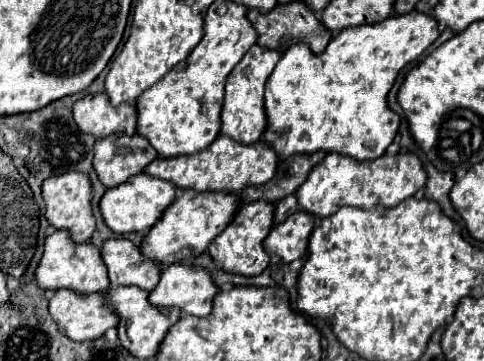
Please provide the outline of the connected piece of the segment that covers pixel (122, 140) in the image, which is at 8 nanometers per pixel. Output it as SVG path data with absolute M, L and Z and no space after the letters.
M108 135L96 143L94 169L110 189L142 173L158 159L156 149L142 135Z

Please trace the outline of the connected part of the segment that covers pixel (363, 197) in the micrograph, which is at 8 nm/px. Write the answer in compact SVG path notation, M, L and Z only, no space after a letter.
M328 153L326 159L312 169L304 185L300 185L296 197L304 211L316 217L328 217L346 205L362 207L362 209L376 207L376 205L394 207L404 199L412 197L418 189L422 189L426 185L426 179L428 179L426 169L414 153L384 155L380 159L372 159L370 163L362 163L348 155Z

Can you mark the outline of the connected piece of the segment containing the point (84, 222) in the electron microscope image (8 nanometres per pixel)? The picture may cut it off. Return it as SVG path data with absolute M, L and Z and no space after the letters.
M72 171L72 173L48 177L42 185L42 197L46 203L46 219L50 221L50 225L54 225L56 229L70 231L76 243L84 243L92 237L96 229L96 219L92 213L92 183L86 173Z

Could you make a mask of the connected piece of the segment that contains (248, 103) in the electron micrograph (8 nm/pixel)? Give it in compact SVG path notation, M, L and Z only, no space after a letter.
M254 45L242 57L242 61L232 69L226 81L226 97L222 107L222 131L220 131L222 135L228 135L238 143L254 143L262 137L268 123L266 109L264 109L264 85L280 57L282 53L276 49Z

